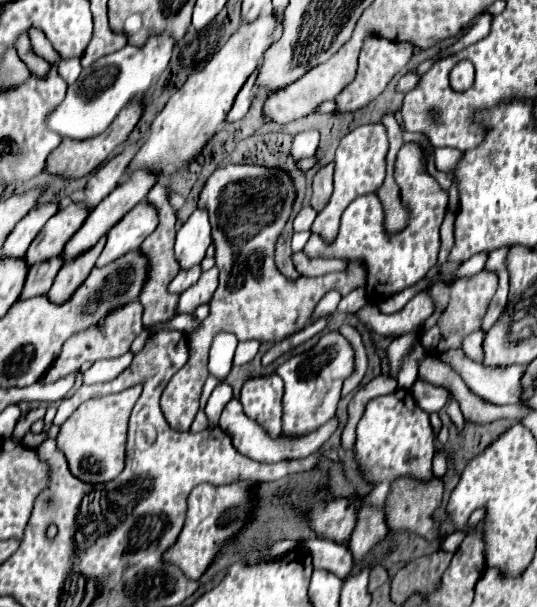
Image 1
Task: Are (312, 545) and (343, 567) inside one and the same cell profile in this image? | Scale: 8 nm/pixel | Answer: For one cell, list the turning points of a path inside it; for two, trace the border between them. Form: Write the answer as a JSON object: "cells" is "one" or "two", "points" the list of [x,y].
{"cells":"one","points":[[335,558]]}

